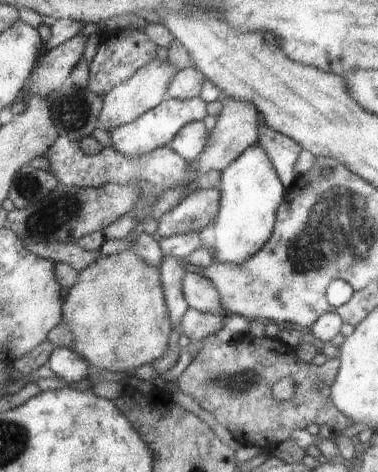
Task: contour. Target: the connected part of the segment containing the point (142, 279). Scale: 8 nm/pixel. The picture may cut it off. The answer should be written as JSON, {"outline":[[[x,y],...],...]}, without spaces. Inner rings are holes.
{"outline":[[[133,248],[99,257],[80,271],[78,281],[64,298],[62,322],[49,331],[47,339],[55,347],[72,348],[92,369],[96,367],[129,372],[143,364],[149,366],[153,360],[162,357],[168,347],[173,327],[160,276],[160,267],[142,261]]]}

